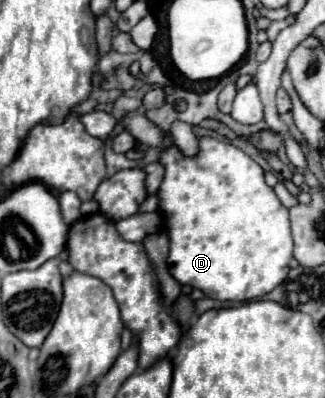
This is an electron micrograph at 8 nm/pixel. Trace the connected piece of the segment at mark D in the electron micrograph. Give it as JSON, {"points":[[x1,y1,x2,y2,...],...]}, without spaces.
{"points":[[200,138,198,156,186,158,172,146,162,154,160,162,166,168,158,196,170,234,168,266,180,284,200,288,206,296,222,302,246,302,262,298,286,280,294,248,288,210,280,204,274,190,266,186,264,170,248,154,216,138]]}

